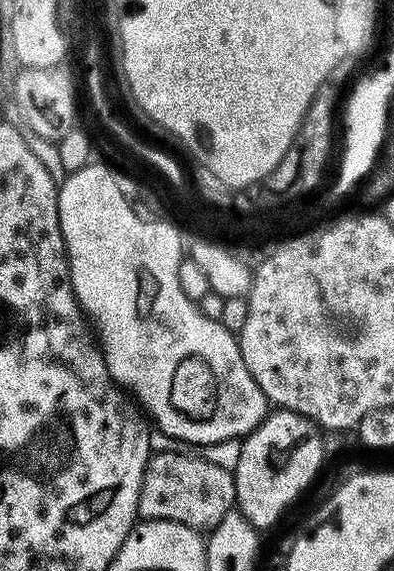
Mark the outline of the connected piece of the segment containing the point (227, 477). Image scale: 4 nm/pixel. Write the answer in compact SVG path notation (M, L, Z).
M162 450L151 453L144 468L144 476L140 484L140 500L138 501L139 519L155 522L164 520L165 522L175 522L190 526L199 532L209 532L228 516L228 512L236 506L236 484L234 483L233 469L221 466L218 462L209 462L206 458L201 458L201 453L181 454L178 450Z

